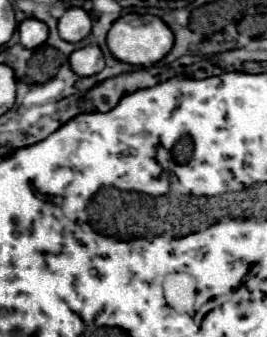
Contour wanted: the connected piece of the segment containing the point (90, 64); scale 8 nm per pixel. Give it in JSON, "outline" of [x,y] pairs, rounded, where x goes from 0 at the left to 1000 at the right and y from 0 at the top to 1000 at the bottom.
{"outline":[[[363,134],[348,139],[318,139],[318,145],[288,145],[266,157],[258,169],[258,199],[281,223],[296,228],[341,228],[363,223],[371,211],[386,211],[393,181],[378,163],[378,145]]]}

